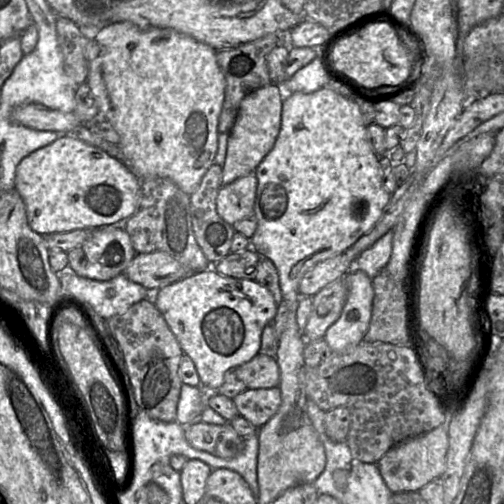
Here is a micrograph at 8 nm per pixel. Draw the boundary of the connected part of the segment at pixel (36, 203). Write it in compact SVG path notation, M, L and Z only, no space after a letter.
M60 134L52 143L24 157L16 168L15 176L15 189L24 201L28 224L41 235L100 228L126 221L138 207L141 183L142 180L122 161L72 134Z

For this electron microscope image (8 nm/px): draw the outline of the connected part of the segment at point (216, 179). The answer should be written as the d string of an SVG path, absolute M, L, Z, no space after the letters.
M216 163L212 164L203 176L198 188L191 195L191 215L194 235L196 237L197 243L199 244L203 253L211 264L217 264L231 253L231 245L233 237L236 233L236 230L234 229L233 225L226 222L217 212L217 196L221 186L223 185L222 176L223 167Z

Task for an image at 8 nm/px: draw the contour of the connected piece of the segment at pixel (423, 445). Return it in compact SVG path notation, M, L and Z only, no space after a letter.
M440 425L427 433L410 437L393 446L380 458L377 462L380 475L393 494L419 491L444 473L448 447L446 425Z

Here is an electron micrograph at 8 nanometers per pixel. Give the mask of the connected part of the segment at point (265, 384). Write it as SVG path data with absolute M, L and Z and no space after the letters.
M259 353L235 368L234 372L247 389L272 388L280 383L280 369L275 356Z

